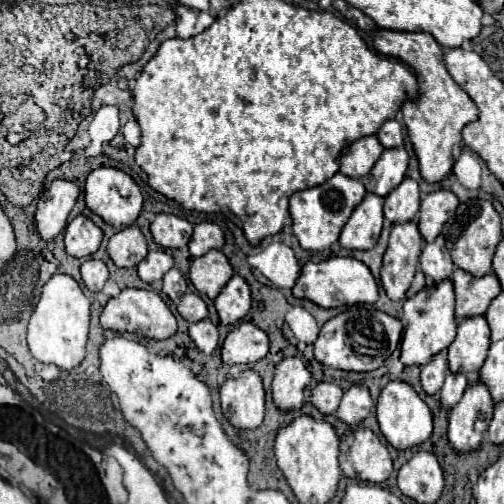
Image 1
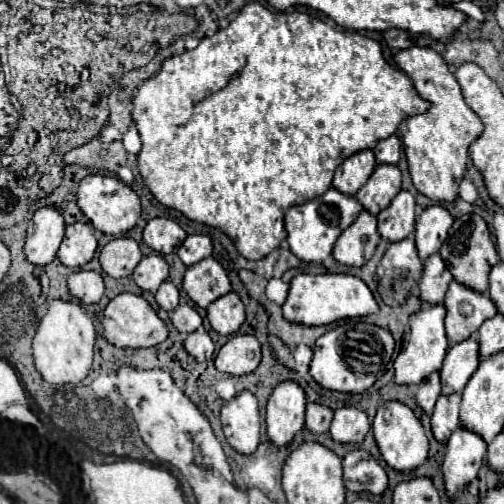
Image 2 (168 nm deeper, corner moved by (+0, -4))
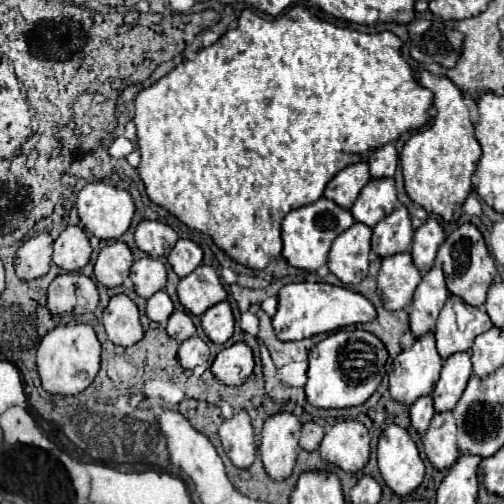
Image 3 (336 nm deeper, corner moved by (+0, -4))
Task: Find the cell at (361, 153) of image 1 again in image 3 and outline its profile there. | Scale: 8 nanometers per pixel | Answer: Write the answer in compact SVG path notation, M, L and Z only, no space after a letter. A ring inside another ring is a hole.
M356 162L346 166L344 170L340 170L326 186L324 196L334 200L338 206L350 210L352 204L356 202L360 190L366 186L366 182L370 180L370 172L368 172L368 162Z

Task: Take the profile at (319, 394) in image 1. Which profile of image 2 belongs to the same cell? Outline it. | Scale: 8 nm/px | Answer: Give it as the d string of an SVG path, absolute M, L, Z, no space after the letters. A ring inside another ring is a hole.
M308 404L306 406L306 430L312 434L322 434L328 432L330 422L332 422L332 410L320 404Z

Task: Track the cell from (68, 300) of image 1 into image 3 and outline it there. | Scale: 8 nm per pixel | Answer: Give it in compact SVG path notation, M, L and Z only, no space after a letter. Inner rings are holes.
M58 324L50 330L36 352L38 374L42 386L50 394L78 394L82 392L98 374L100 368L100 342L96 332L88 324Z

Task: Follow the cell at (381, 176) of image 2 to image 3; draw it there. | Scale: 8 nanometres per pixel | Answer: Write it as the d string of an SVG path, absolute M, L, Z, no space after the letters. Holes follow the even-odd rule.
M372 178L360 192L358 200L352 206L354 220L374 226L384 216L388 216L396 208L396 186L394 178Z

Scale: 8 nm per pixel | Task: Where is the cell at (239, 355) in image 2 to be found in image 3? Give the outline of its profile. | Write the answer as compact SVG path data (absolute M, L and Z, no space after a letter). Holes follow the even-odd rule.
M246 342L226 346L214 360L212 372L216 380L228 386L240 386L254 370L254 354Z

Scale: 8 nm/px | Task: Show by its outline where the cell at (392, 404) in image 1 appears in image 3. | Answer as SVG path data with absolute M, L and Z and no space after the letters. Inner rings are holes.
M388 424L380 434L378 466L384 482L398 496L408 496L422 482L426 470L412 436L398 424Z

